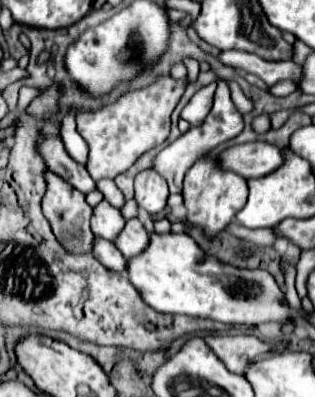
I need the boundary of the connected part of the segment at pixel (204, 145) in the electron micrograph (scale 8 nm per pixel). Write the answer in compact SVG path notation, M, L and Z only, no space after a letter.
M218 81L218 89L216 89L216 95L214 95L214 107L212 111L208 113L206 121L198 127L190 127L184 135L180 135L176 141L172 141L170 145L166 145L156 157L154 157L154 163L152 163L152 171L156 171L158 175L162 175L170 187L170 193L182 193L182 177L186 173L186 169L192 165L192 161L202 155L204 151L210 151L214 149L216 145L224 143L224 141L230 141L234 139L236 135L240 135L244 129L244 119L240 115L240 111L236 109L232 97L230 97L230 87L226 81Z

